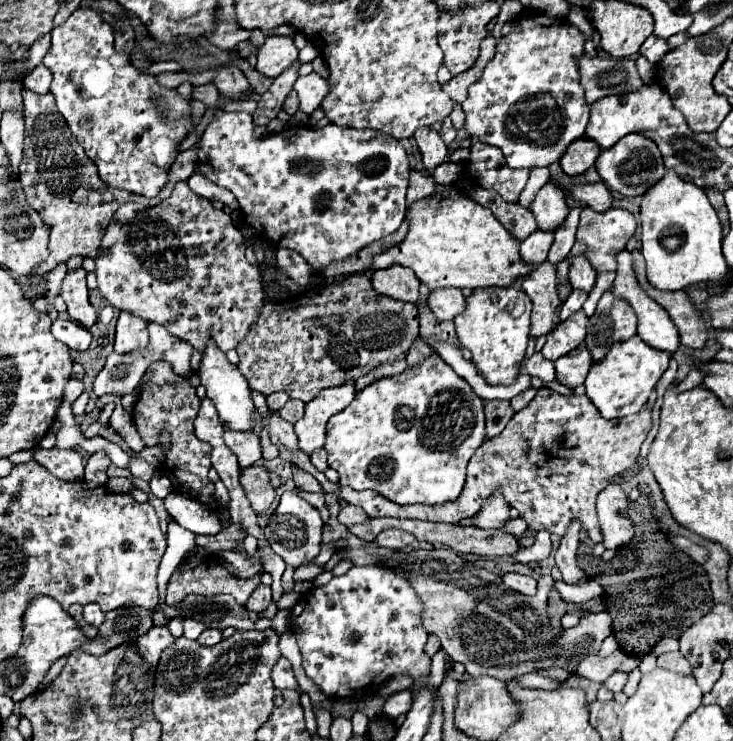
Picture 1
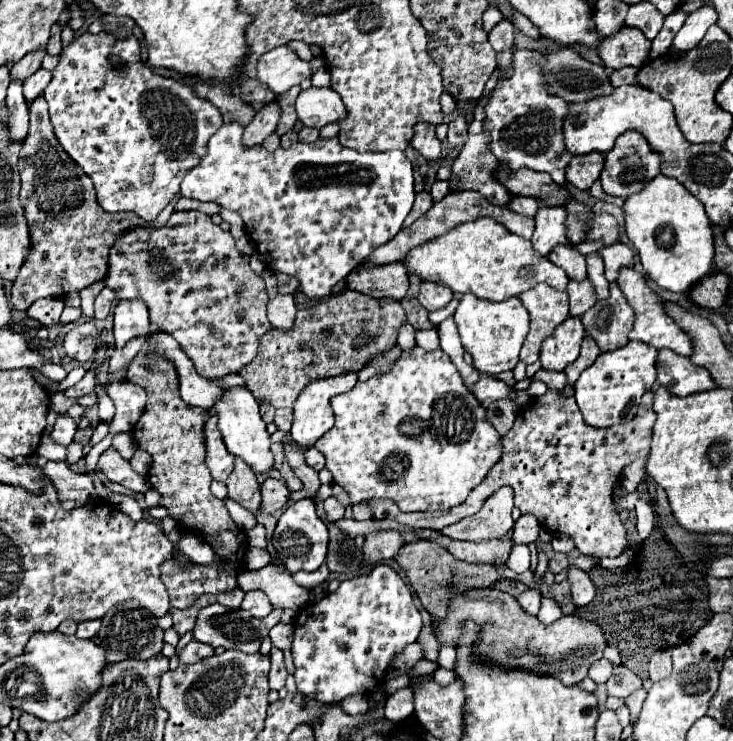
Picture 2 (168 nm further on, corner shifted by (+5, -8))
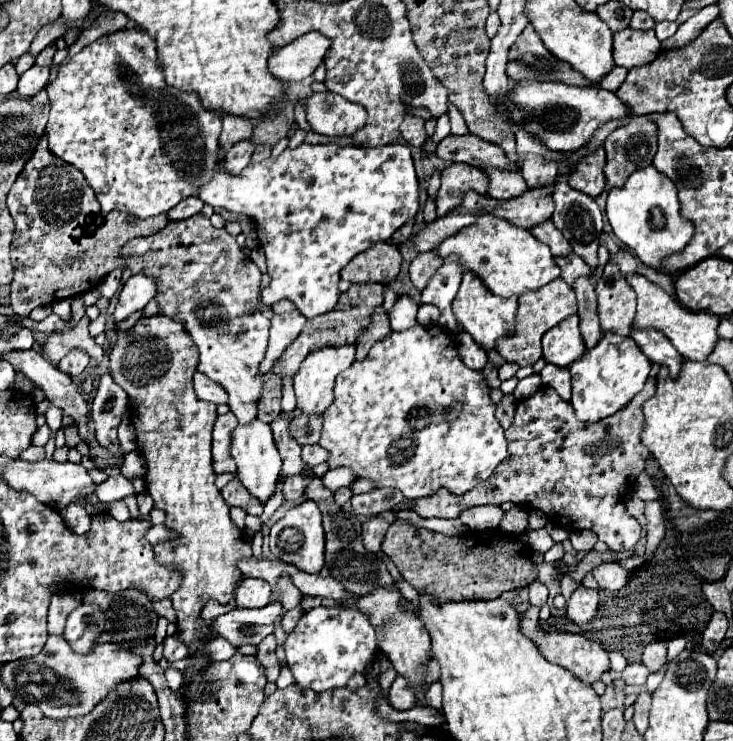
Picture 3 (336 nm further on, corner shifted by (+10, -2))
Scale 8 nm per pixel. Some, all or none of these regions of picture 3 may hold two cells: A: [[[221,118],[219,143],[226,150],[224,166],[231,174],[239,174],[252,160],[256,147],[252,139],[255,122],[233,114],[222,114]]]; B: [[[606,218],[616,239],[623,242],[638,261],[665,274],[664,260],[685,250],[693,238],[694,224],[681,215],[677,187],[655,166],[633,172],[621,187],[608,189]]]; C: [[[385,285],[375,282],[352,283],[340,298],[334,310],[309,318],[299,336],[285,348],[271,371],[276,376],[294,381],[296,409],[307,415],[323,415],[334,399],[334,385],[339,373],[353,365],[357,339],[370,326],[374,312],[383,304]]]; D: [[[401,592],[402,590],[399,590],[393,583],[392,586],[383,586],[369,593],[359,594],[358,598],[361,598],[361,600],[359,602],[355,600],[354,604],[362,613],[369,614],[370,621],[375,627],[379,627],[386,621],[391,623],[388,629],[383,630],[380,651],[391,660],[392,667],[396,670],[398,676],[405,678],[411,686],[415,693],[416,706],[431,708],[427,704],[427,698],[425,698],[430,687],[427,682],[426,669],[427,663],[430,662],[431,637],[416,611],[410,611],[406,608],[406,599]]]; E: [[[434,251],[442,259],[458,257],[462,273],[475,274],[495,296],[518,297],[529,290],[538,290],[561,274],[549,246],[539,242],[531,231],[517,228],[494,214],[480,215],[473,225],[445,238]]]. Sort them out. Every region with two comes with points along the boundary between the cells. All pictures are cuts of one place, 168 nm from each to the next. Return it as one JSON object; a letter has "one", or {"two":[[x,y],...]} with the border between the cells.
{"A":{"two":[[251,138],[248,137],[237,141],[226,151]]},"B":"one","C":{"two":[[355,345],[345,343],[337,346],[321,346],[315,349],[300,363],[292,379]]},"D":"one","E":"one"}

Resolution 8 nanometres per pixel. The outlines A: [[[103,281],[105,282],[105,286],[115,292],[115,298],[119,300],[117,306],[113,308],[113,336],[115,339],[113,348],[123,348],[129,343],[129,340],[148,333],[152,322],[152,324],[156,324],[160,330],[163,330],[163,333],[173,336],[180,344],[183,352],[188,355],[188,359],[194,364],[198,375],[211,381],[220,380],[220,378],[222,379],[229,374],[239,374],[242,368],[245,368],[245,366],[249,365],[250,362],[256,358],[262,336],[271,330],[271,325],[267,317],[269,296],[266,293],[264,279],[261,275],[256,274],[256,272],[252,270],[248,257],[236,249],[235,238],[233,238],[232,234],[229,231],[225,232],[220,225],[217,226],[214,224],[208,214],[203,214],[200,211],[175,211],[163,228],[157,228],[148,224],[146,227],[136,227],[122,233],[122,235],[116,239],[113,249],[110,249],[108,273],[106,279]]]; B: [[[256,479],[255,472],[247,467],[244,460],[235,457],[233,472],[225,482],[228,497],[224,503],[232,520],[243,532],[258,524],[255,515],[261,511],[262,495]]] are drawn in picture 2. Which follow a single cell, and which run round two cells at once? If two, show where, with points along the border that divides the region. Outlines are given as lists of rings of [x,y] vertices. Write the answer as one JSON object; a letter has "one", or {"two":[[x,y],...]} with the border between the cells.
{"A":{"two":[[119,301],[125,298],[140,298],[148,310],[150,322]]},"B":{"two":[[228,497],[242,506],[255,514]]}}

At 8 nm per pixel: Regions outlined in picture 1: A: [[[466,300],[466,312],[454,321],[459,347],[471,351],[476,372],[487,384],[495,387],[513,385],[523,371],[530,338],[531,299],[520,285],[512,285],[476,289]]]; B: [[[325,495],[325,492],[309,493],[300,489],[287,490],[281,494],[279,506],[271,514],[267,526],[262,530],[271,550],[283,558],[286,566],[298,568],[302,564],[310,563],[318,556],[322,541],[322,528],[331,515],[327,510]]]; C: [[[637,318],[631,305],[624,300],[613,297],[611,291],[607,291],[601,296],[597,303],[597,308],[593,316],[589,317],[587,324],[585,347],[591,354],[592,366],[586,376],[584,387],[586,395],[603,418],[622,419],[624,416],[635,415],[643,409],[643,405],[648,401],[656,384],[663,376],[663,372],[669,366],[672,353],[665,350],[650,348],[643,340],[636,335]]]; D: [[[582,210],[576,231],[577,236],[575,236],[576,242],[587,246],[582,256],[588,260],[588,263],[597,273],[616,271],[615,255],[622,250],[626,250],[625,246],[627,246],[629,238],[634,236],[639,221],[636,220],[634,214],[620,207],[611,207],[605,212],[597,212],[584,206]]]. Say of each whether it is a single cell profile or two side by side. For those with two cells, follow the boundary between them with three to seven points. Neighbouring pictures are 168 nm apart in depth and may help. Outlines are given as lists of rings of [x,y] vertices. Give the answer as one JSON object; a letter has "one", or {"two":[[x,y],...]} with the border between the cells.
{"A":"one","B":{"two":[[297,490],[301,497],[319,511],[324,522]]},"C":{"two":[[635,335],[616,342],[606,352],[603,359],[592,364]]},"D":"one"}

